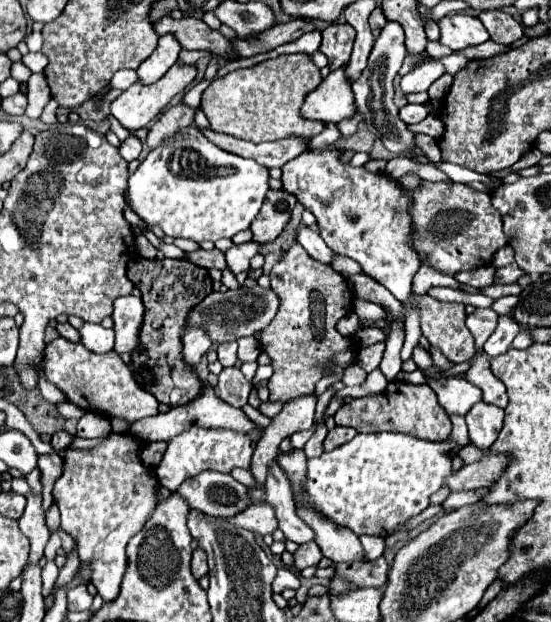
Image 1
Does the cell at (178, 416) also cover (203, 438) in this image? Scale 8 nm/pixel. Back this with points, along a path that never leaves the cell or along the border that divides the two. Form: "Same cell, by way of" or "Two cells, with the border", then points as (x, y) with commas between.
Two cells, with the border (168, 442), (192, 426), (207, 429), (227, 428), (248, 434)

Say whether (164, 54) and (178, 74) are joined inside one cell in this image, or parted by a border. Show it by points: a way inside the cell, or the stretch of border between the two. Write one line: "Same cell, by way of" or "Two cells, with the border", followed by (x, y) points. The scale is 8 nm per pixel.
Two cells, with the border (138, 80), (147, 85), (155, 83), (178, 60)

